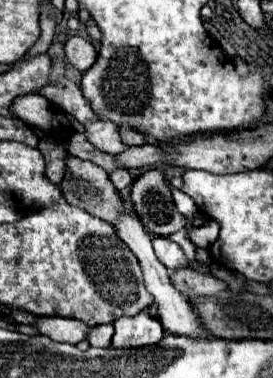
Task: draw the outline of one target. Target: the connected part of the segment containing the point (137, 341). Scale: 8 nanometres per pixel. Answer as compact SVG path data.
M140 312L132 318L124 316L114 322L114 348L138 348L158 344L164 336L164 328L160 320L152 318L148 312Z

